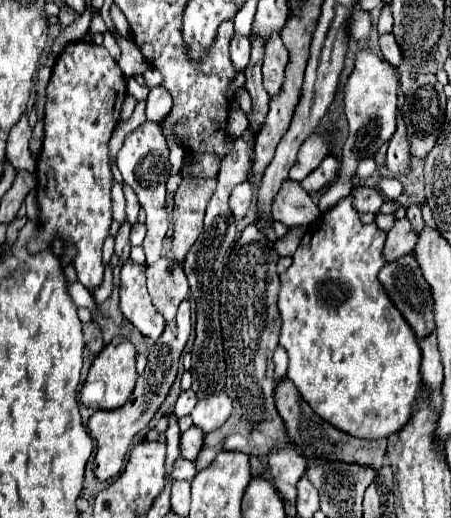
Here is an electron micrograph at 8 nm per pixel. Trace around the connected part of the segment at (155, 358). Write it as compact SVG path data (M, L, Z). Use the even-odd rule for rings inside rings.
M182 300L178 306L178 314L176 320L172 320L170 324L166 324L164 334L158 338L158 342L154 344L154 348L148 354L148 366L146 372L138 376L136 380L136 388L132 394L132 400L126 402L122 408L104 412L98 410L92 414L90 422L88 422L88 434L96 440L96 458L94 458L94 474L98 480L106 482L114 476L118 476L118 472L122 470L128 446L132 442L132 438L148 426L148 422L152 420L152 416L156 414L156 410L160 408L160 404L164 402L174 378L176 378L176 370L178 370L178 358L188 342L188 336L192 332L192 322L190 322L190 302Z

